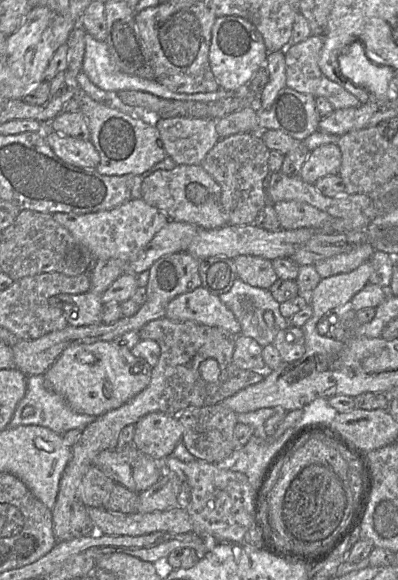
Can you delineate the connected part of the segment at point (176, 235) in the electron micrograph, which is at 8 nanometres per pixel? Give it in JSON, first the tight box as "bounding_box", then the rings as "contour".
{"bounding_box":[126,220,201,275],"contour":[[[170,220],[137,254],[126,269],[134,275],[149,271],[155,261],[163,256],[186,252],[187,247],[201,228],[186,222]]]}

